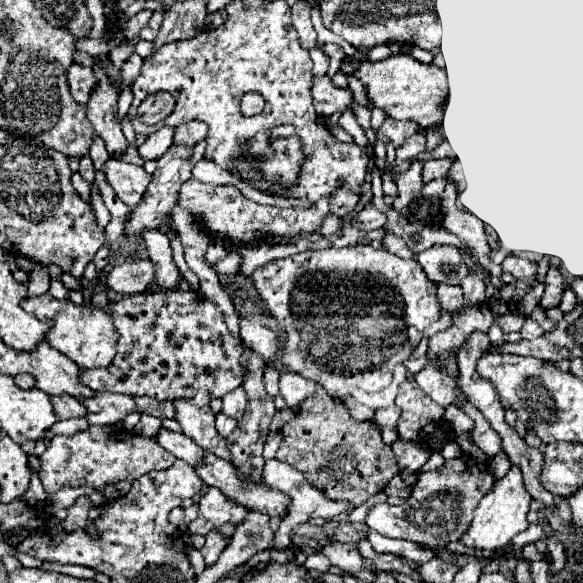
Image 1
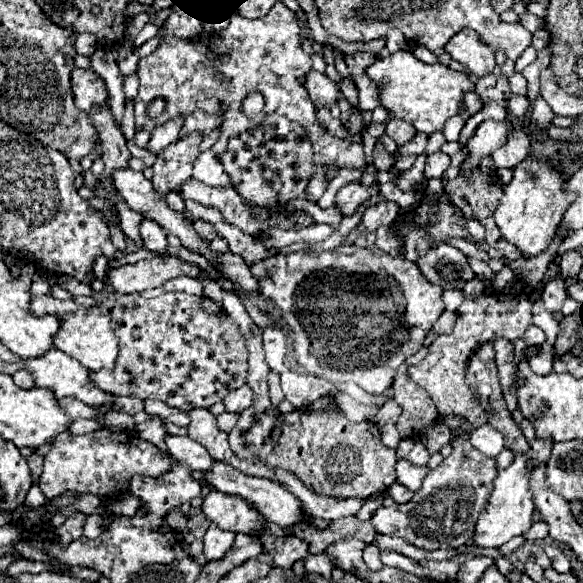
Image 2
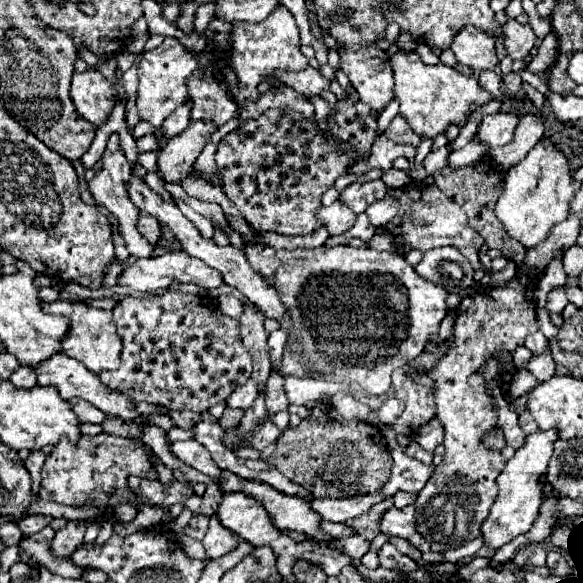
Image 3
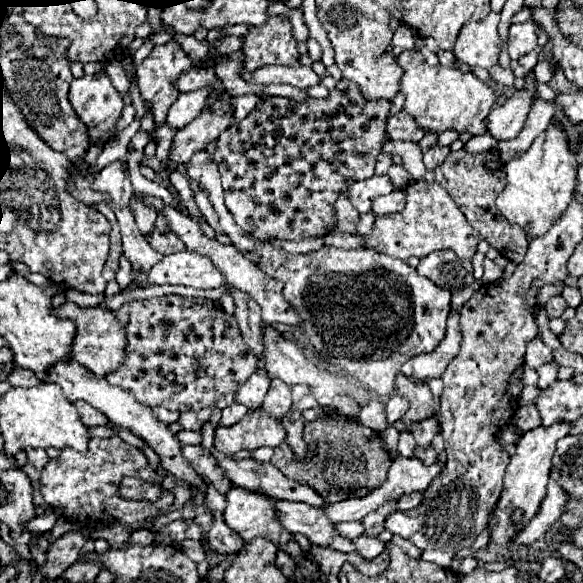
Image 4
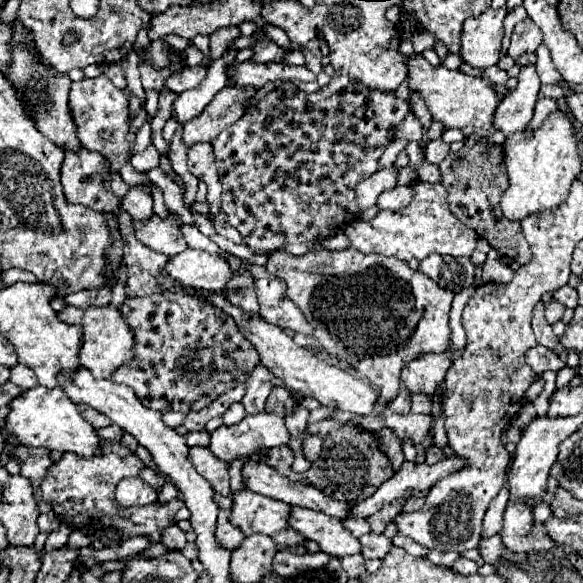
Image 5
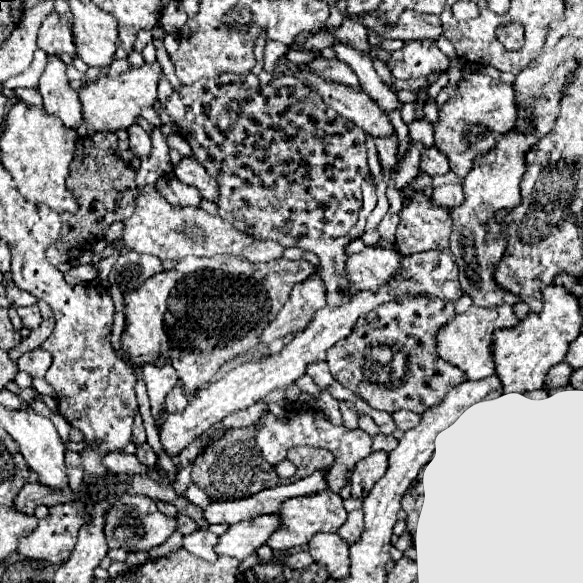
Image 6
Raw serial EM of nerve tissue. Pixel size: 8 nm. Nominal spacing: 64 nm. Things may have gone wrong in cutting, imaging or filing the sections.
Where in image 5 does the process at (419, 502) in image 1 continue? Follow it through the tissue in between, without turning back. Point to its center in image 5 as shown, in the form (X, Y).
(484, 390)

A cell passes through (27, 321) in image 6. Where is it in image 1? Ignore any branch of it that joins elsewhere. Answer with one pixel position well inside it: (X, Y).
(555, 284)

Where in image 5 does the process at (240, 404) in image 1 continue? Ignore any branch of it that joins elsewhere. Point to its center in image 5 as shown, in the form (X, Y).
(258, 387)

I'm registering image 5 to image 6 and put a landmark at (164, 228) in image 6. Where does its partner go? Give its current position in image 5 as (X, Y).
(418, 228)

